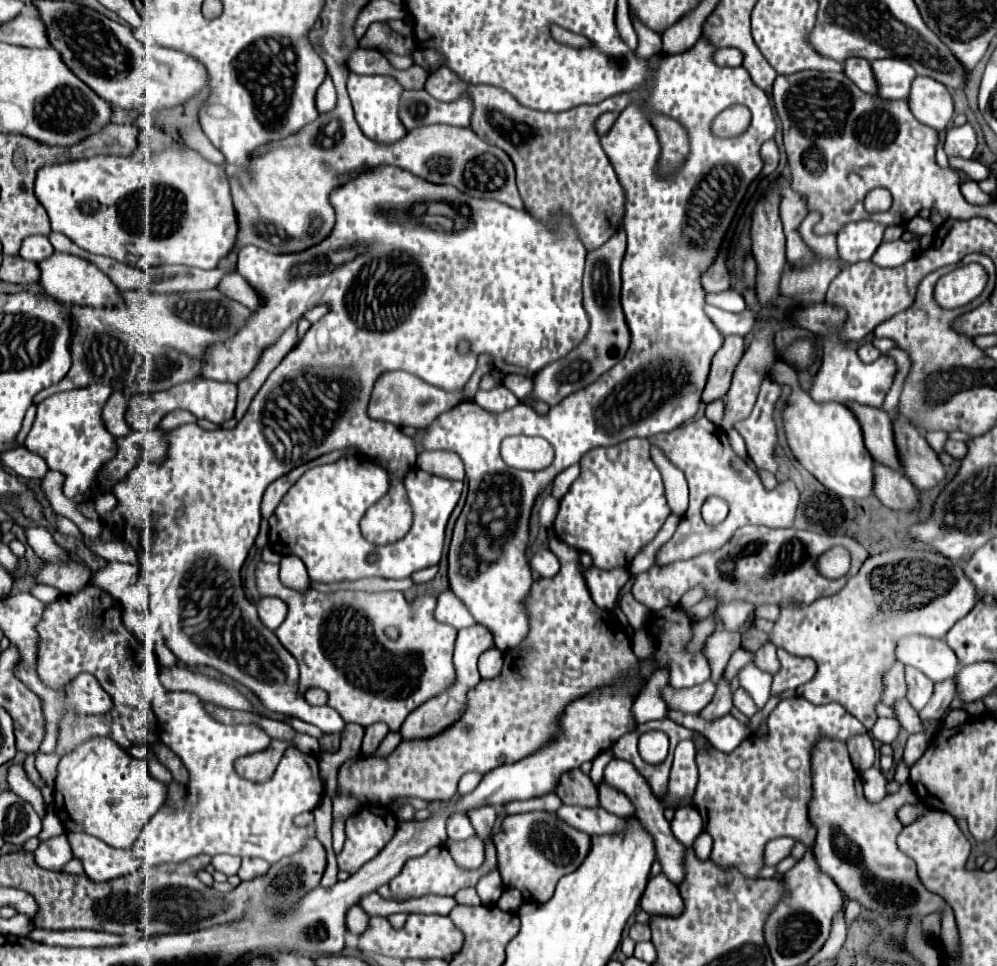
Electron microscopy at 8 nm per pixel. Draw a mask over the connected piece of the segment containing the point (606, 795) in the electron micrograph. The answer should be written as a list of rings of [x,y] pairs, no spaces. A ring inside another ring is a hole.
[[[601,781],[597,785],[599,791],[599,803],[605,811],[617,815],[617,817],[633,817],[633,803],[625,797],[625,793],[613,789],[611,785],[607,785],[605,781]]]

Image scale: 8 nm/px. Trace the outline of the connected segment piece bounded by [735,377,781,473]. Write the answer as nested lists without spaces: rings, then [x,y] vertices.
[[[769,377],[763,381],[757,403],[751,415],[745,421],[739,421],[735,429],[745,439],[747,451],[759,469],[767,469],[771,473],[777,471],[775,461],[775,445],[777,445],[777,431],[771,419],[775,401],[781,395],[779,383],[771,381]]]

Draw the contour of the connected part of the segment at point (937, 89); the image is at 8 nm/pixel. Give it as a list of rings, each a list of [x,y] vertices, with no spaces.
[[[915,77],[909,93],[909,109],[917,117],[917,121],[941,131],[953,117],[953,101],[947,93],[945,85],[929,79],[929,77]]]

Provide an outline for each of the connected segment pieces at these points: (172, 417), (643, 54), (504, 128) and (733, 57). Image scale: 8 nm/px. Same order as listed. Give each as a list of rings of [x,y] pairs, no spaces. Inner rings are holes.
[[[173,411],[173,413],[169,413],[165,419],[161,419],[159,429],[171,431],[171,429],[175,429],[175,427],[179,427],[179,425],[195,423],[195,421],[197,421],[197,419],[195,419],[191,413],[187,413],[187,411]]]
[[[630,8],[631,18],[634,29],[638,36],[638,46],[636,54],[639,58],[649,58],[655,53],[662,51],[662,38],[661,36],[649,29],[645,24],[640,22]]]
[[[449,67],[435,71],[435,77],[427,79],[425,89],[437,101],[451,103],[461,95],[471,99],[473,111],[469,127],[483,141],[501,147],[511,157],[517,169],[517,187],[521,199],[531,215],[547,221],[557,211],[569,213],[587,251],[599,249],[621,227],[625,193],[605,151],[601,149],[593,123],[605,111],[623,111],[629,103],[643,99],[651,91],[650,85],[633,93],[613,95],[597,105],[579,105],[557,115],[527,109],[499,87],[467,83]]]
[[[717,49],[715,63],[721,67],[739,67],[743,63],[743,57],[737,49]]]

